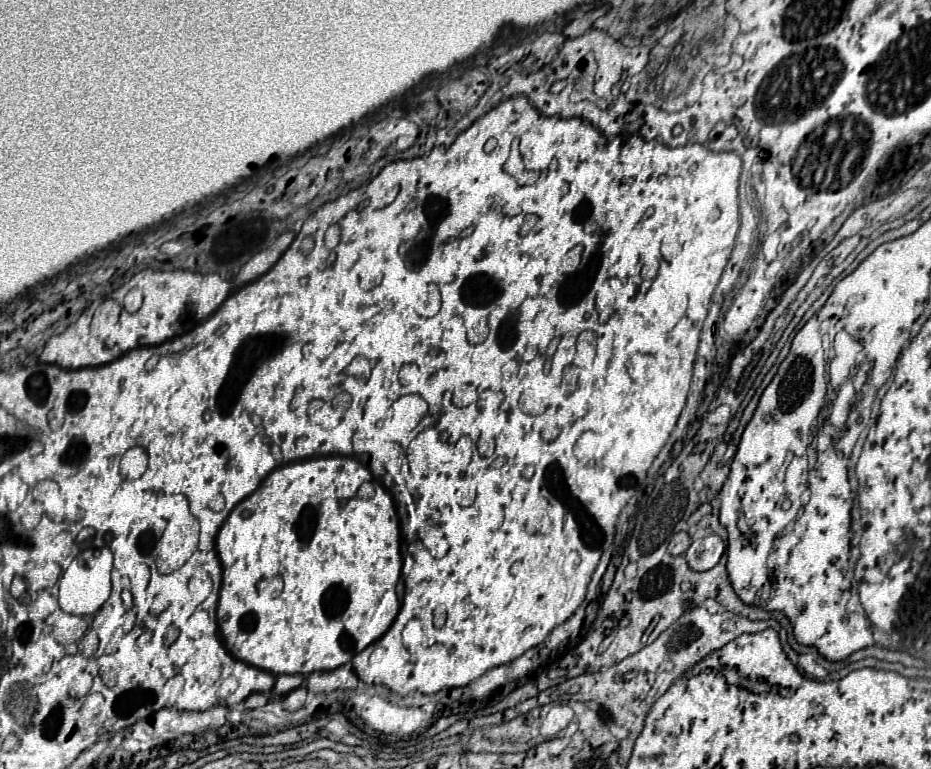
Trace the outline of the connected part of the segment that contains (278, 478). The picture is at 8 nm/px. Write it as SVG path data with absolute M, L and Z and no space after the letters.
M330 455L292 462L288 466L276 468L260 484L260 488L254 494L250 494L248 498L244 498L230 512L230 516L224 520L224 524L222 524L222 528L216 536L216 554L218 554L220 564L222 564L222 590L220 590L220 602L218 602L218 626L220 626L220 636L224 640L224 646L228 648L228 652L236 660L242 660L250 666L262 668L262 670L266 670L274 676L312 674L313 672L322 672L322 670L334 670L338 666L344 666L346 662L350 662L358 652L362 652L372 642L380 640L386 634L386 630L392 626L392 622L394 622L394 618L400 610L400 600L396 596L396 584L400 580L400 570L402 570L398 514L394 510L392 496L382 488L380 488L378 496L374 496L374 498L368 498L368 500L358 498L360 484L368 482L370 478L372 478L370 470L366 466L362 466L358 460L350 458L350 456Z

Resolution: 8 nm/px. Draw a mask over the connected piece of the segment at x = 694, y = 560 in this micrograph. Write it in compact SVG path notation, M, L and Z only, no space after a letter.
M712 534L706 538L694 540L686 552L686 560L692 570L710 570L718 564L722 552L724 552L724 542L720 540L720 536Z

